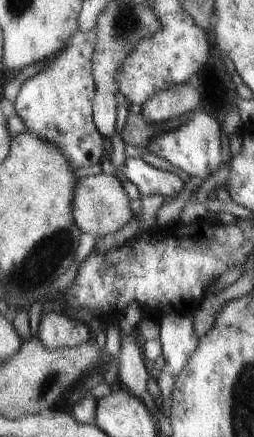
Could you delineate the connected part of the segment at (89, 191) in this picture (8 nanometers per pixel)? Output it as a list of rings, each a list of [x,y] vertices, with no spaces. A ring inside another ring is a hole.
[[[97,174],[77,180],[76,194],[73,194],[73,217],[81,233],[92,234],[96,237],[113,235],[116,231],[127,225],[135,213],[130,206],[131,200],[123,188],[121,180],[115,175]]]

